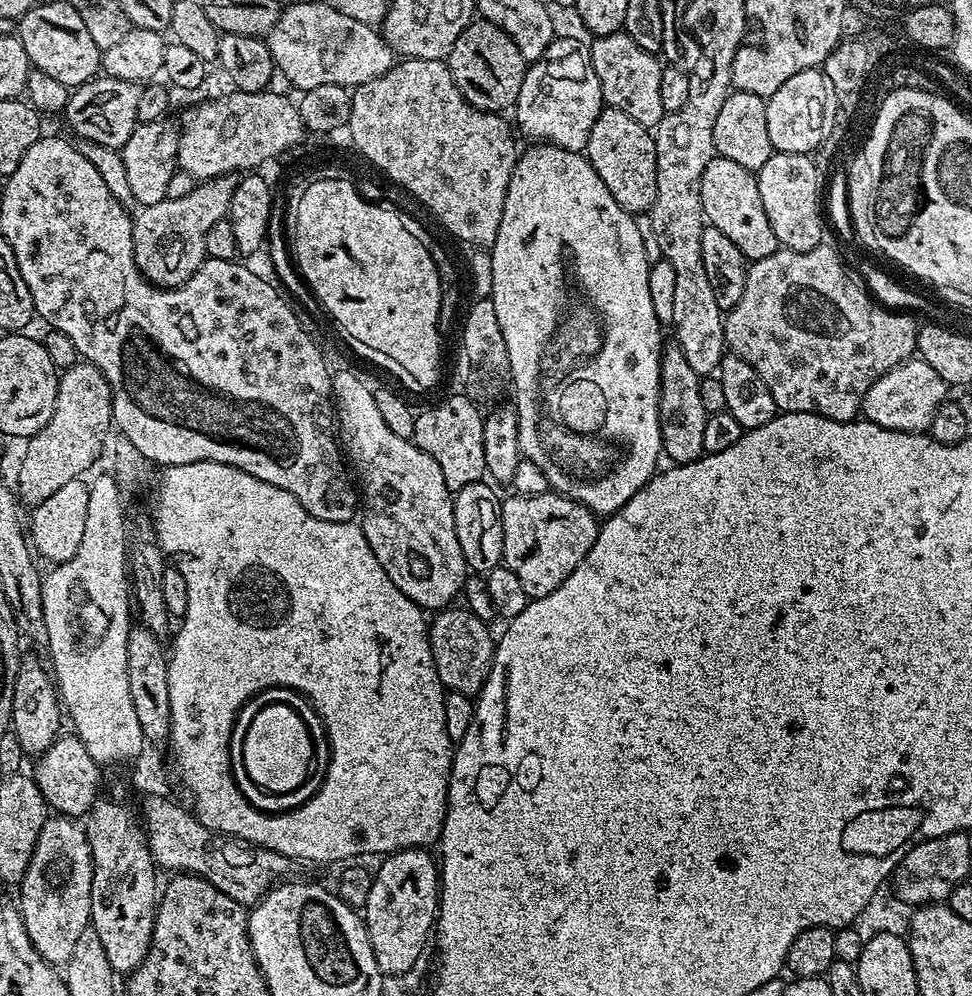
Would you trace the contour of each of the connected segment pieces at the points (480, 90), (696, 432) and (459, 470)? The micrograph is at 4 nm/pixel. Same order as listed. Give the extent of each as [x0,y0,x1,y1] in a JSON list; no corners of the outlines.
[[446,18,528,113],[660,342,709,465],[412,394,486,493]]

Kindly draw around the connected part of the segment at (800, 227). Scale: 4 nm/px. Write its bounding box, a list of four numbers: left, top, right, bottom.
[756,151,825,252]

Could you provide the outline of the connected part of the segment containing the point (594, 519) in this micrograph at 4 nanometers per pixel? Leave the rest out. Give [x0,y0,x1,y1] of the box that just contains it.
[500,491,598,600]

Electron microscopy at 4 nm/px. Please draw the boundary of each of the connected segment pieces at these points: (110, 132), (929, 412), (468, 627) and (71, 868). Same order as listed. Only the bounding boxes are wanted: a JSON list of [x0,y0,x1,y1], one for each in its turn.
[[62,74,140,149],[862,358,950,433],[428,606,495,697],[18,817,92,966]]

